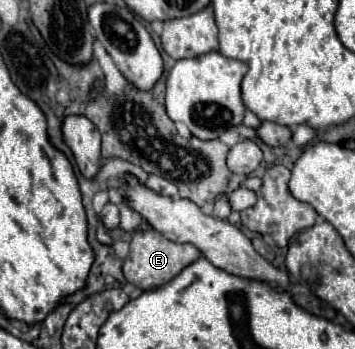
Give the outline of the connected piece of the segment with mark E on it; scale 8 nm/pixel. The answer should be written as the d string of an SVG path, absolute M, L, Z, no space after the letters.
M146 229L146 231L134 231L130 239L130 253L124 259L124 277L128 283L138 285L140 289L154 289L170 279L174 279L186 265L196 261L200 257L200 251L190 245L190 243L174 243L166 239L162 233L156 229Z

